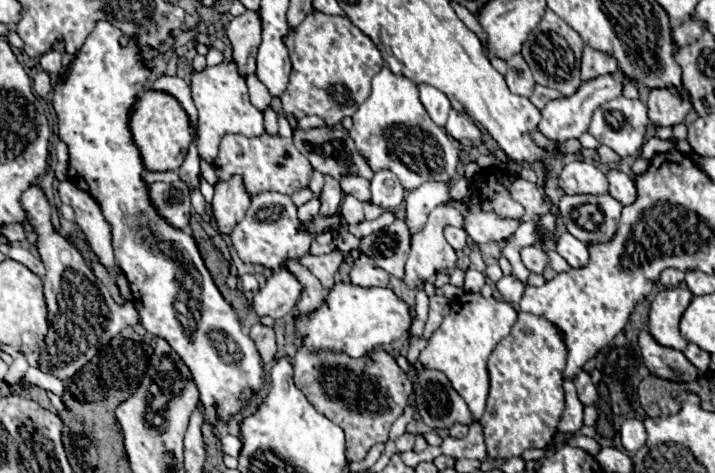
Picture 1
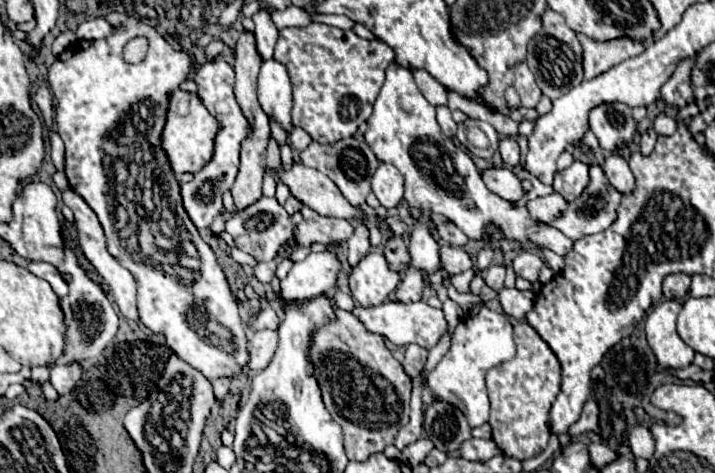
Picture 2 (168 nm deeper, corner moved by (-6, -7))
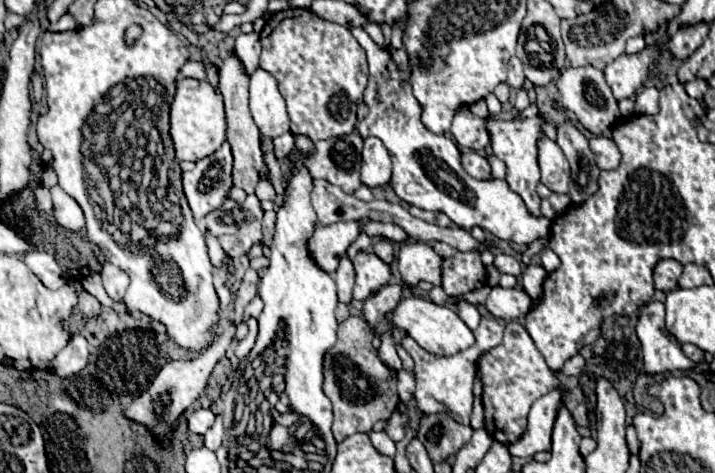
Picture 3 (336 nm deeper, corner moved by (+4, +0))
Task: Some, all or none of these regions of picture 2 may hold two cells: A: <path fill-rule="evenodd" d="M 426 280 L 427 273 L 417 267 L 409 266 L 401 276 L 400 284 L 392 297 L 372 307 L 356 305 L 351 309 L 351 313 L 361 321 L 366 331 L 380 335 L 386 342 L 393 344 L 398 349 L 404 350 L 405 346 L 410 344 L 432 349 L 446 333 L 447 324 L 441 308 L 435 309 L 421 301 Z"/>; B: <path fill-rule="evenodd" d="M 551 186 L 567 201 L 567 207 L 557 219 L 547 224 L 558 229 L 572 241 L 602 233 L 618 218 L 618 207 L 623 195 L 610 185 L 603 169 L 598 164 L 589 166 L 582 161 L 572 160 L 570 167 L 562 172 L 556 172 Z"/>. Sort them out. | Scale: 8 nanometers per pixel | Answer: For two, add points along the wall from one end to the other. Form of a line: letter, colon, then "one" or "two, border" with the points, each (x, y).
A: two, border (391, 297), (402, 302), (420, 300)
B: two, border (590, 166), (588, 169), (588, 184), (573, 201), (567, 202)

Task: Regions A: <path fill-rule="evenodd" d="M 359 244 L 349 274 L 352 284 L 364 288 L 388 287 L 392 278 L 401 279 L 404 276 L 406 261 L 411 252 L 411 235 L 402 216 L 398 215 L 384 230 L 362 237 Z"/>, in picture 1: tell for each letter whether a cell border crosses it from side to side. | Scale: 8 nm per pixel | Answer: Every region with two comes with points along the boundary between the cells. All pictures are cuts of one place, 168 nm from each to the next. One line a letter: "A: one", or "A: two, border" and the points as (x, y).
A: two, border (356, 254), (359, 252), (365, 253), (392, 277)

